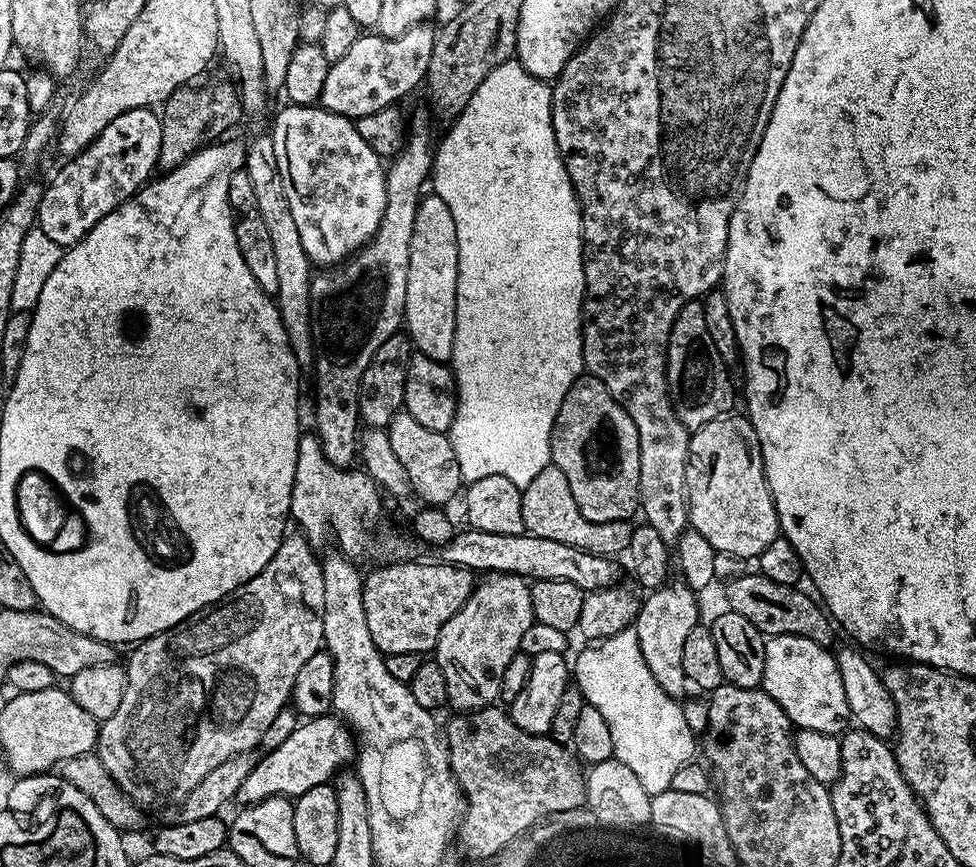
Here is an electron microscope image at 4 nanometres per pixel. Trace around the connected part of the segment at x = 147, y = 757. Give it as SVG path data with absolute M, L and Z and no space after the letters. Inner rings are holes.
M302 534L295 535L285 535L281 539L274 558L270 558L270 562L266 562L266 566L257 576L250 578L250 582L238 586L217 604L211 604L209 608L195 612L172 631L159 632L148 640L141 640L129 651L133 652L129 654L128 664L126 663L128 681L122 694L122 702L118 710L114 710L112 717L99 725L94 751L100 757L102 766L106 766L110 778L114 778L120 789L135 804L139 804L141 809L164 808L167 804L178 806L186 798L186 794L190 794L190 790L194 790L194 786L198 786L198 782L202 782L202 778L206 778L206 774L214 770L214 766L226 762L226 758L237 756L239 752L253 751L259 745L262 734L266 734L266 726L270 726L270 722L274 722L278 715L278 710L282 710L289 703L294 678L298 678L298 670L302 670L302 665L315 652L321 651L324 643L324 583L320 569L321 561L318 556L316 560L315 554L312 553L315 552L313 545L309 544L306 537Z

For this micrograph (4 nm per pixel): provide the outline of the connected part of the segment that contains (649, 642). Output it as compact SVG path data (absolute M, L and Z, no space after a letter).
M667 582L651 589L646 596L643 597L634 623L642 658L646 658L650 674L654 674L654 682L658 682L668 696L683 697L684 687L688 688L690 683L683 672L682 654L685 653L686 638L701 619L700 608L696 605L697 593L683 582Z

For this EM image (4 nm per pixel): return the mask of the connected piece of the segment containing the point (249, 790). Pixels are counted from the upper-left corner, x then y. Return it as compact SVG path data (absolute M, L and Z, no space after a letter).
M314 716L297 723L294 734L282 746L269 748L263 755L257 759L254 770L246 774L246 782L238 786L236 800L241 805L257 804L271 796L295 798L306 794L306 790L314 790L314 786L329 783L347 765L344 763L353 759L354 736L339 716Z

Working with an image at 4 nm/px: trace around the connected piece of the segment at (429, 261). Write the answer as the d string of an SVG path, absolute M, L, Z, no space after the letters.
M428 194L421 199L416 217L414 218L414 235L410 238L410 270L406 274L406 306L404 307L403 327L406 329L406 335L411 340L411 347L416 352L426 354L426 358L435 360L451 361L452 351L454 350L454 334L456 333L456 291L458 290L458 238L456 237L456 227L454 226L454 217L450 215L450 206L442 202L442 198L435 194Z

